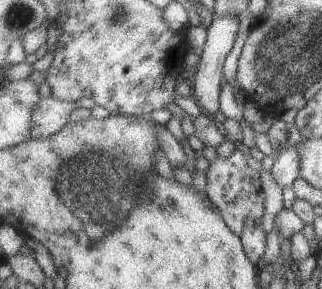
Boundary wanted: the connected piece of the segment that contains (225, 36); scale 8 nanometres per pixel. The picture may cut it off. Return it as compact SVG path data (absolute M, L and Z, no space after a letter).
M225 16L225 18L215 17L209 29L208 40L204 53L200 61L199 74L195 76L193 83L193 96L206 114L216 116L222 111L222 85L225 77L225 60L229 58L231 50L235 48L235 42L239 38L241 30L241 18L237 16Z

